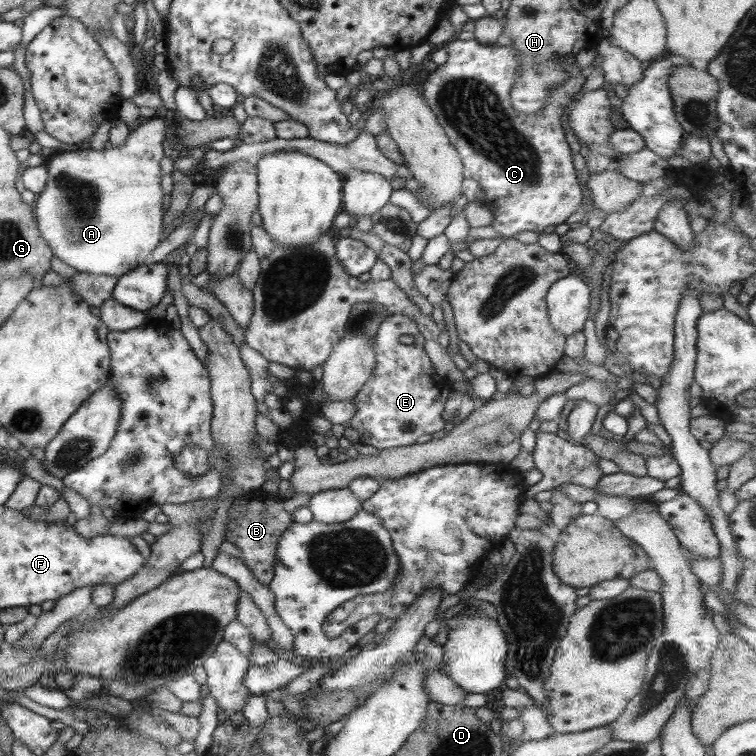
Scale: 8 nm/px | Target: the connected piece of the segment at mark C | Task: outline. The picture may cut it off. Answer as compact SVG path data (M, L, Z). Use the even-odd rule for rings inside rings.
M454 37L444 49L447 60L429 73L423 83L421 97L457 151L463 179L474 180L483 191L481 204L493 218L489 226L502 238L509 239L523 231L541 234L545 226L565 223L579 208L582 194L579 182L575 179L569 144L561 129L561 117L563 106L569 104L569 96L581 88L585 75L581 74L578 67L562 62L561 68L567 74L565 81L545 97L545 105L540 111L531 115L522 114L509 102L509 90L515 84L515 76L519 72L519 61L515 59L509 45L479 44L475 39L459 40Z

